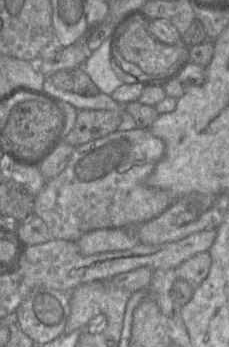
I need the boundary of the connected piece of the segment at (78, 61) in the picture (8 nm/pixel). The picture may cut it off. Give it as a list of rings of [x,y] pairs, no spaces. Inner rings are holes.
[[[87,37],[80,39],[71,46],[62,49],[62,52],[52,60],[37,59],[29,61],[35,64],[35,68],[48,77],[60,70],[73,70],[80,67],[88,58]]]

